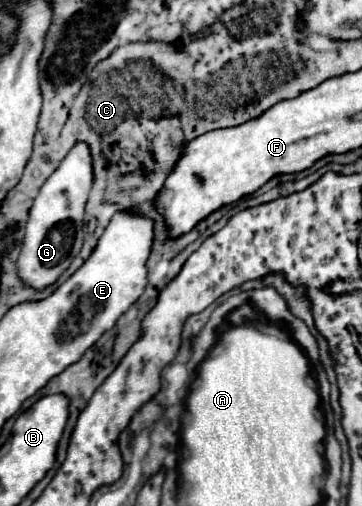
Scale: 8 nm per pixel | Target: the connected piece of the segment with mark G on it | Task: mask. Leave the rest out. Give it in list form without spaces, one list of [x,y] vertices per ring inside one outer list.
[[[77,141],[57,171],[43,183],[27,221],[27,235],[23,239],[23,251],[19,255],[19,275],[35,289],[43,289],[57,281],[57,277],[69,267],[73,257],[83,247],[83,217],[85,203],[93,183],[93,159],[91,147],[85,141]]]

